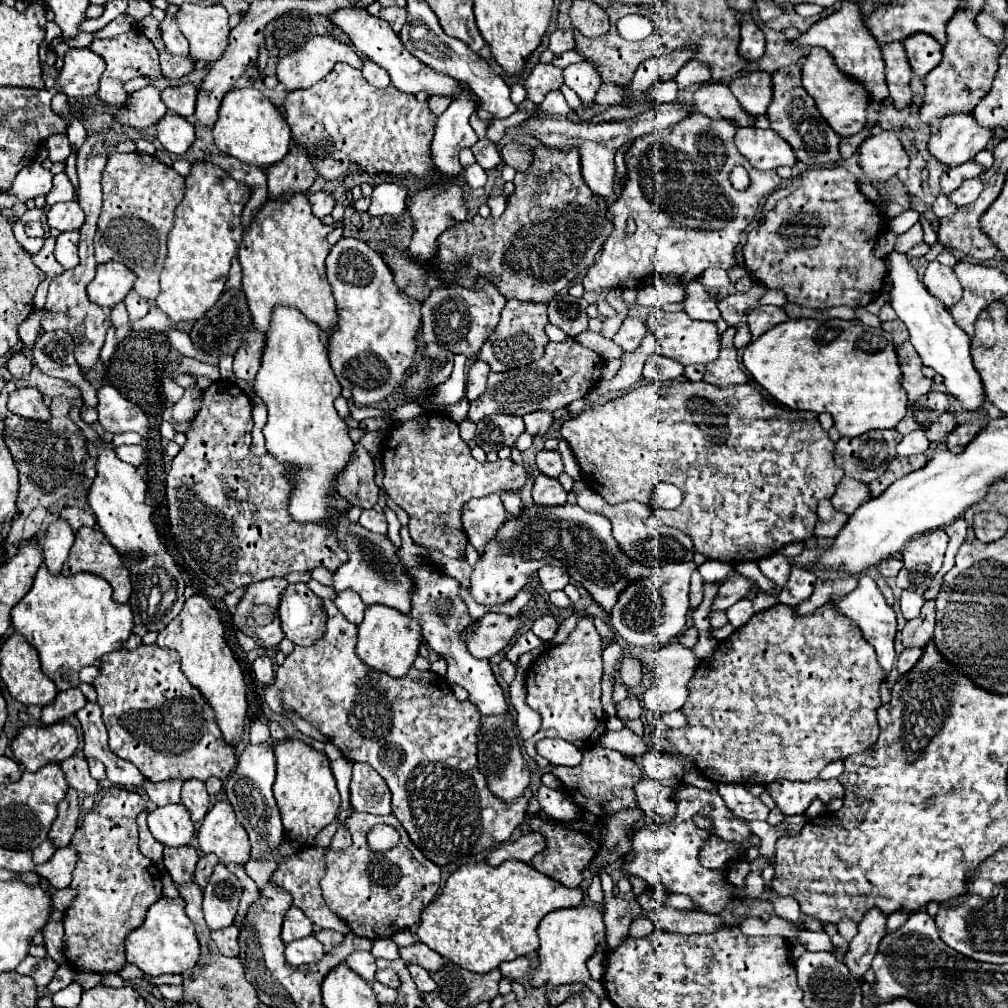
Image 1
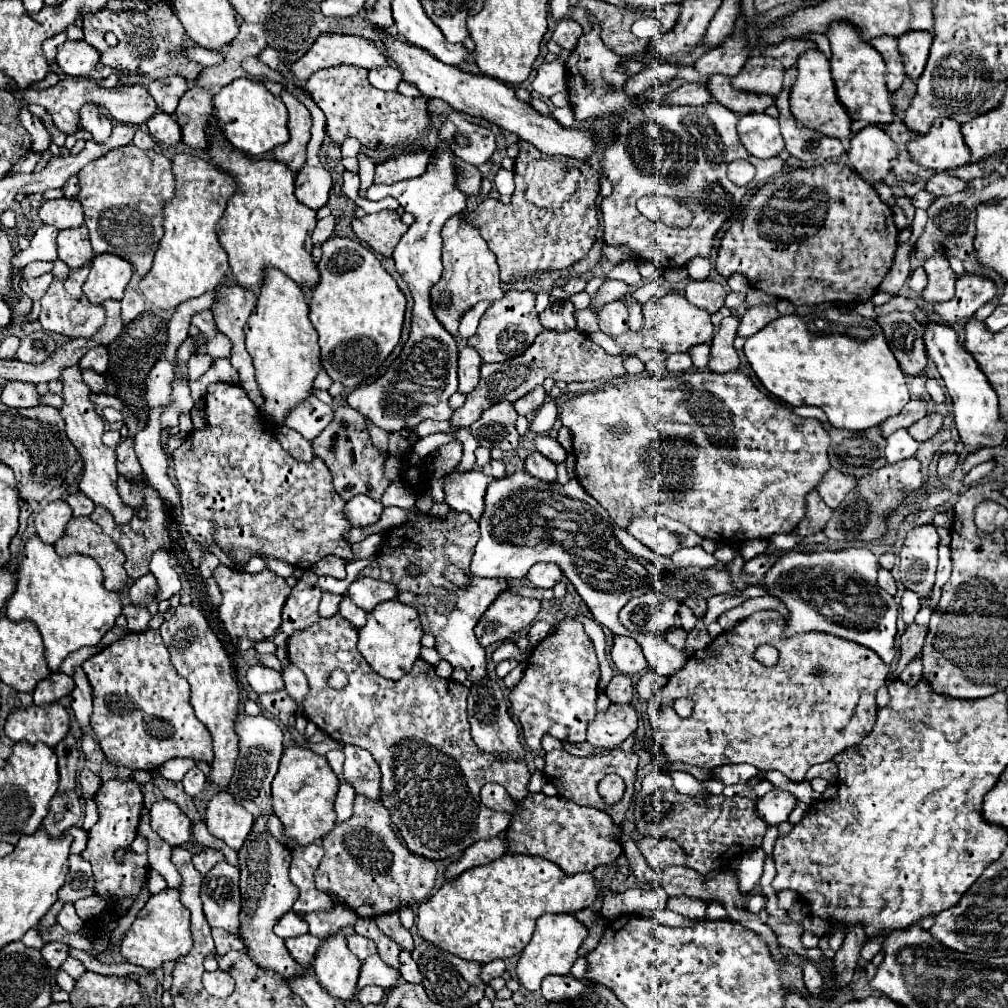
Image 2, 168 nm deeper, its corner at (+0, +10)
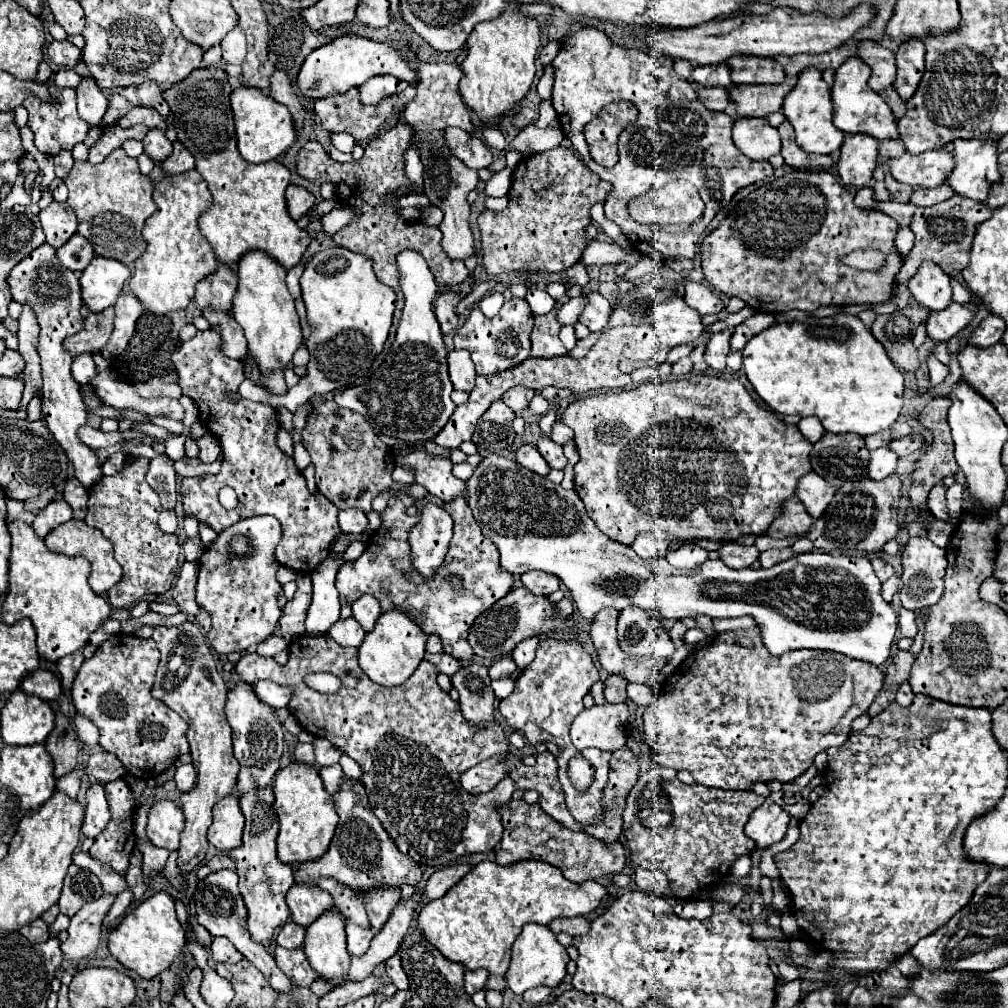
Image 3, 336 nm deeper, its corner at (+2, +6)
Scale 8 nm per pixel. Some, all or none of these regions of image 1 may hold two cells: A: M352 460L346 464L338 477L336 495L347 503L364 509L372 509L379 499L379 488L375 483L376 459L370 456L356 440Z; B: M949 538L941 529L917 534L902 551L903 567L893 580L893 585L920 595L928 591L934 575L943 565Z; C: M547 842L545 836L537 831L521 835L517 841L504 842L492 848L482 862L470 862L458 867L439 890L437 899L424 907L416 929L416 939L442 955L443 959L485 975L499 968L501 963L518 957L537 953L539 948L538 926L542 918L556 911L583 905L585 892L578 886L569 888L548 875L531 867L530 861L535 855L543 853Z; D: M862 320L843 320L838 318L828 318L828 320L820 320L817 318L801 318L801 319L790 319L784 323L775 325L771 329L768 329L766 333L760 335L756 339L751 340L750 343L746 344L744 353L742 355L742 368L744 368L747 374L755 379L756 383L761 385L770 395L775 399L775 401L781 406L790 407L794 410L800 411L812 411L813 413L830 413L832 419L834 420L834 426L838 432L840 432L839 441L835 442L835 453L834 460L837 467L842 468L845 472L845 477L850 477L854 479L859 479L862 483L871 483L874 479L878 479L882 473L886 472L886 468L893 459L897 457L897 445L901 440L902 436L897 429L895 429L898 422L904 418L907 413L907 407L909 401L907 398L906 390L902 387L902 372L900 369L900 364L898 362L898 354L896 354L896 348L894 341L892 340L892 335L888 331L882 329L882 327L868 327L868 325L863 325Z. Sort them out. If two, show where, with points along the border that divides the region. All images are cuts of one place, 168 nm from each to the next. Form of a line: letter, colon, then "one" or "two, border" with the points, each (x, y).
A: one
B: one
C: two, border (485, 860), (494, 866), (508, 859), (522, 860), (528, 864)
D: two, border (894, 428), (875, 428), (857, 436), (840, 436)

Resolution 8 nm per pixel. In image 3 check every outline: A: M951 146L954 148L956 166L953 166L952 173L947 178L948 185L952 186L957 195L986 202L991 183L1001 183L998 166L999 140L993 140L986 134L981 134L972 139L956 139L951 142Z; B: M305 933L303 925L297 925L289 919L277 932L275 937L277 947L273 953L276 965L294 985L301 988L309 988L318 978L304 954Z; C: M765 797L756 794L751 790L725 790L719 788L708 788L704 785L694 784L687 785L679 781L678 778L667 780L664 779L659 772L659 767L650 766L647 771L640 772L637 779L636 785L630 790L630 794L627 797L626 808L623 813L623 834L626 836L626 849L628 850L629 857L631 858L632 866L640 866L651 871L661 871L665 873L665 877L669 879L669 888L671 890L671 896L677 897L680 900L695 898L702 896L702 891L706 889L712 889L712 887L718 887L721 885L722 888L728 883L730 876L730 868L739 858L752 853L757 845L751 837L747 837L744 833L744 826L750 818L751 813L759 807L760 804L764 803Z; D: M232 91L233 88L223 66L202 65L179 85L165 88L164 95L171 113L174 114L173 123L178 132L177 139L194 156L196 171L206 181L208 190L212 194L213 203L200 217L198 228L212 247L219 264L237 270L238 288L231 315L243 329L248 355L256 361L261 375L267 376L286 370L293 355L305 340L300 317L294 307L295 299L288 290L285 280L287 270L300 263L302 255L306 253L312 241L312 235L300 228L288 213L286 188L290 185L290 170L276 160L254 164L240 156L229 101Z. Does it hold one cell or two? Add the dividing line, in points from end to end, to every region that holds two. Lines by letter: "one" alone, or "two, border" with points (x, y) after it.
A: one
B: two, border (277, 946), (290, 948), (302, 948)
C: one
D: two, border (236, 267), (239, 260), (248, 251), (260, 250), (276, 260), (286, 270)

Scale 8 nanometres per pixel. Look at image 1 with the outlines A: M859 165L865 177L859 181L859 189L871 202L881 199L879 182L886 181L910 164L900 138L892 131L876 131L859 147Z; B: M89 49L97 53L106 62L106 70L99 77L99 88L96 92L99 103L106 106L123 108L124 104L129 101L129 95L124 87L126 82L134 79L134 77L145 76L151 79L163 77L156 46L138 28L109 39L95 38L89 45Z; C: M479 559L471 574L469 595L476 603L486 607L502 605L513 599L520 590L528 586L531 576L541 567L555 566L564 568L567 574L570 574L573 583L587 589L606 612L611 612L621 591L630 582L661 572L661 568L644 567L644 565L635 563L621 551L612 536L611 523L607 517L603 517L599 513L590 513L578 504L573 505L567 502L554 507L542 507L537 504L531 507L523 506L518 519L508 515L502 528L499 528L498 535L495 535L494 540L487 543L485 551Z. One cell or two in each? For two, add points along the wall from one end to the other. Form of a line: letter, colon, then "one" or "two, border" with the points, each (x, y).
A: one
B: one
C: one

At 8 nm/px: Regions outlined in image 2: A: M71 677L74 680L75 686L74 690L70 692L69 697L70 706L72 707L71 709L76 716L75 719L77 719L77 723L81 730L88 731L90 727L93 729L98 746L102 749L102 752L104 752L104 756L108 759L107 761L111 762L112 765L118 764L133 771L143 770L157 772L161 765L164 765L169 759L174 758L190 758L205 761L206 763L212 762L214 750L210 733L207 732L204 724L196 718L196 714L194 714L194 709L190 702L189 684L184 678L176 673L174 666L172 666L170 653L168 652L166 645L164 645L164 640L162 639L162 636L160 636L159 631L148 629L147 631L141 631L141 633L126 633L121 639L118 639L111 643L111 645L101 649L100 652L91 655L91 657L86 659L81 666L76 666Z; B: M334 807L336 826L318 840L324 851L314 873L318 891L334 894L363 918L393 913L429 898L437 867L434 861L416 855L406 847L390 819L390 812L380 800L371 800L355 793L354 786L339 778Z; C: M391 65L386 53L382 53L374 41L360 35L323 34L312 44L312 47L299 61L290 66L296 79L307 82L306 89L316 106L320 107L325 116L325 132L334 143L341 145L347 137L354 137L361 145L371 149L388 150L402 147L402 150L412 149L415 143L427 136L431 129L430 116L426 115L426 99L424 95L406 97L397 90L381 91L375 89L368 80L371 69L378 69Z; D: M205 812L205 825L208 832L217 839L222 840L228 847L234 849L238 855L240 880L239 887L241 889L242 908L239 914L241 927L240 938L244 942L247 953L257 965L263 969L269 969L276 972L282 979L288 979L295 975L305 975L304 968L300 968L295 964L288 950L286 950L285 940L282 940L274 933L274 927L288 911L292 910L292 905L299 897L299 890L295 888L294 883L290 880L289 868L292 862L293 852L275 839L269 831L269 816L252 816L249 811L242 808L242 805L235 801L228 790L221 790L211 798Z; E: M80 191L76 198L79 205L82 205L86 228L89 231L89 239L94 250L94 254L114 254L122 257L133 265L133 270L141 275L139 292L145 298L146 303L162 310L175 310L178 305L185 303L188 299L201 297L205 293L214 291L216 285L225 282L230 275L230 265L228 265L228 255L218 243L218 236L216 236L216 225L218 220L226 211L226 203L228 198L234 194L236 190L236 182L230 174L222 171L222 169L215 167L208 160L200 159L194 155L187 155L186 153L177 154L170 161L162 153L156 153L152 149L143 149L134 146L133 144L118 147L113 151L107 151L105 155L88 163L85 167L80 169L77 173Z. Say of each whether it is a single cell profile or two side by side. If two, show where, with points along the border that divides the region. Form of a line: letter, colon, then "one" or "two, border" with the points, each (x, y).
A: two, border (81, 666), (91, 687), (92, 707), (89, 714), (89, 724), (91, 726)
B: two, border (356, 793), (352, 801), (351, 814), (345, 820), (337, 822)
C: two, border (368, 70), (351, 64), (339, 64), (319, 69), (307, 81)
D: two, border (255, 817), (248, 836), (237, 852)
E: two, border (171, 161), (173, 195), (162, 207), (163, 233), (153, 254), (151, 267), (141, 277)

